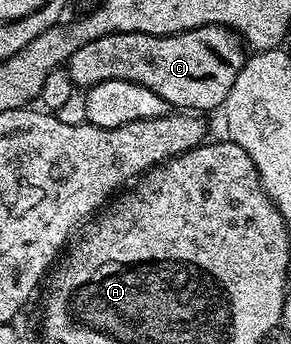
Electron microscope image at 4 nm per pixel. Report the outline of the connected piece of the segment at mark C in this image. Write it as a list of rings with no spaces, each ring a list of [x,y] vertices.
[[[203,25],[165,37],[145,33],[102,35],[102,39],[86,43],[86,47],[78,47],[67,61],[66,70],[72,84],[84,91],[91,85],[122,79],[150,87],[150,91],[162,95],[173,110],[204,111],[200,109],[219,110],[223,106],[245,60],[246,46],[235,29]]]

